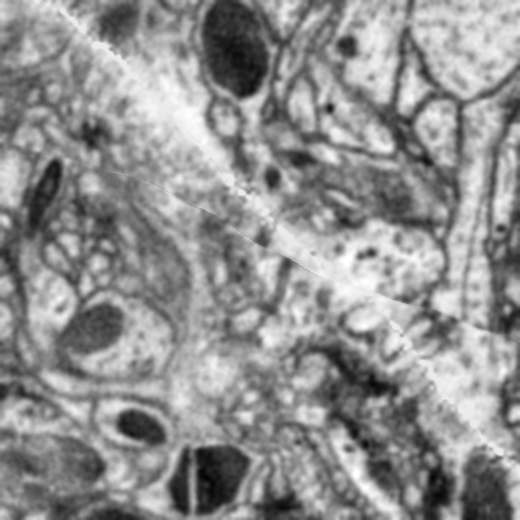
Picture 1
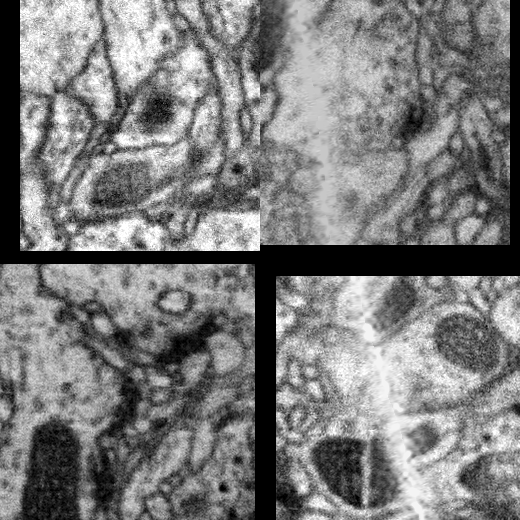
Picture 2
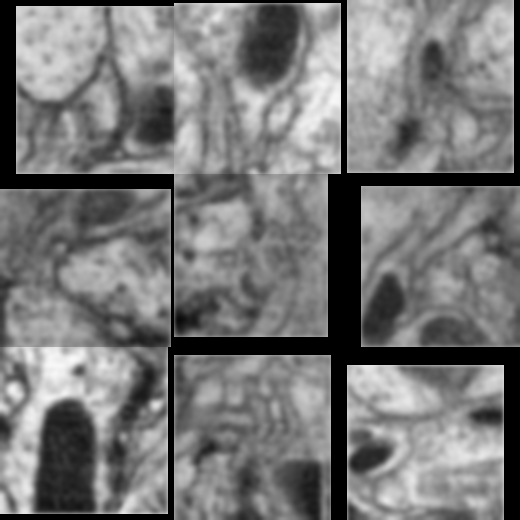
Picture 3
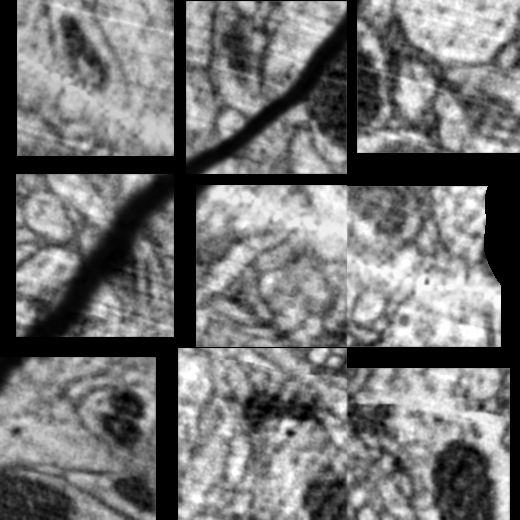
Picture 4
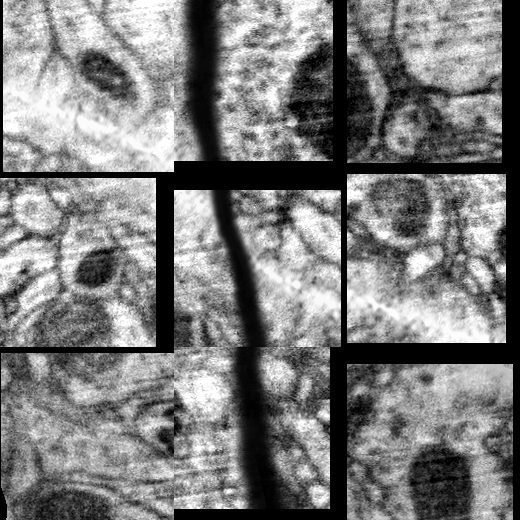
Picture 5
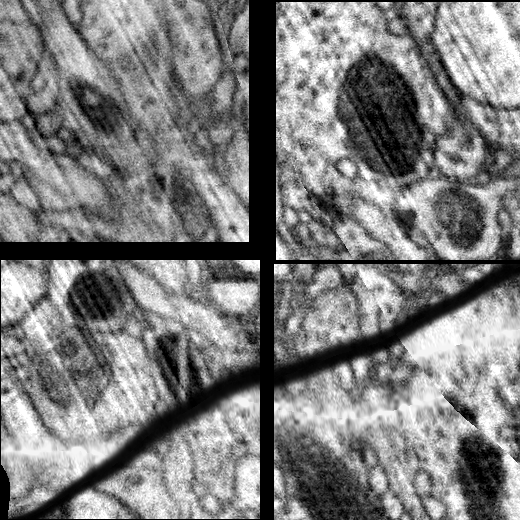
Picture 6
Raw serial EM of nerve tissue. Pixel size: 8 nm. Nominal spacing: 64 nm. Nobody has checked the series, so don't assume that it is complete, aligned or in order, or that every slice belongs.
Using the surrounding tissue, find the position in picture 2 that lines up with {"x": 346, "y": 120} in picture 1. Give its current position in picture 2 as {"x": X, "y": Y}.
{"x": 165, "y": 114}

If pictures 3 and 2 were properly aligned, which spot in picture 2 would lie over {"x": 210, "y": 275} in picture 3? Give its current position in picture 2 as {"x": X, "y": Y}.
{"x": 210, "y": 296}

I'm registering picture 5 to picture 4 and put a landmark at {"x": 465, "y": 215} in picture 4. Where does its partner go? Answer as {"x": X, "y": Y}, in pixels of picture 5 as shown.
{"x": 484, "y": 212}

